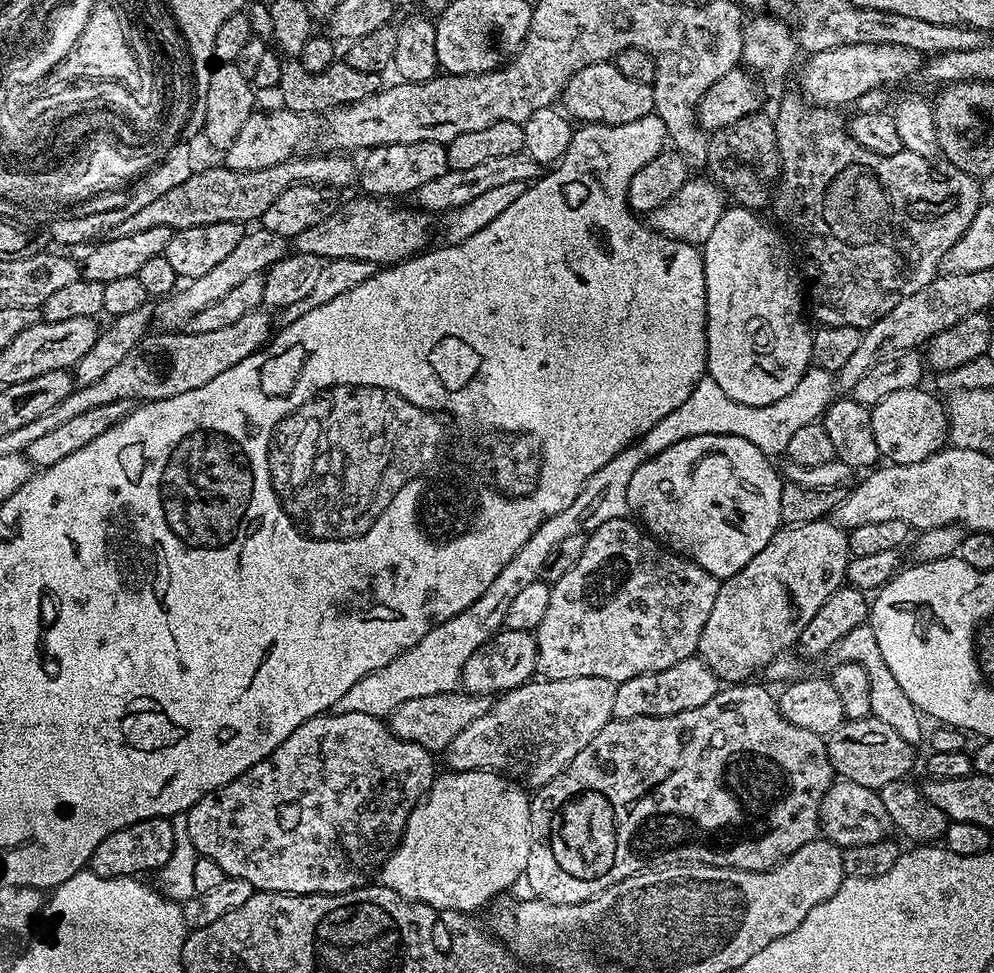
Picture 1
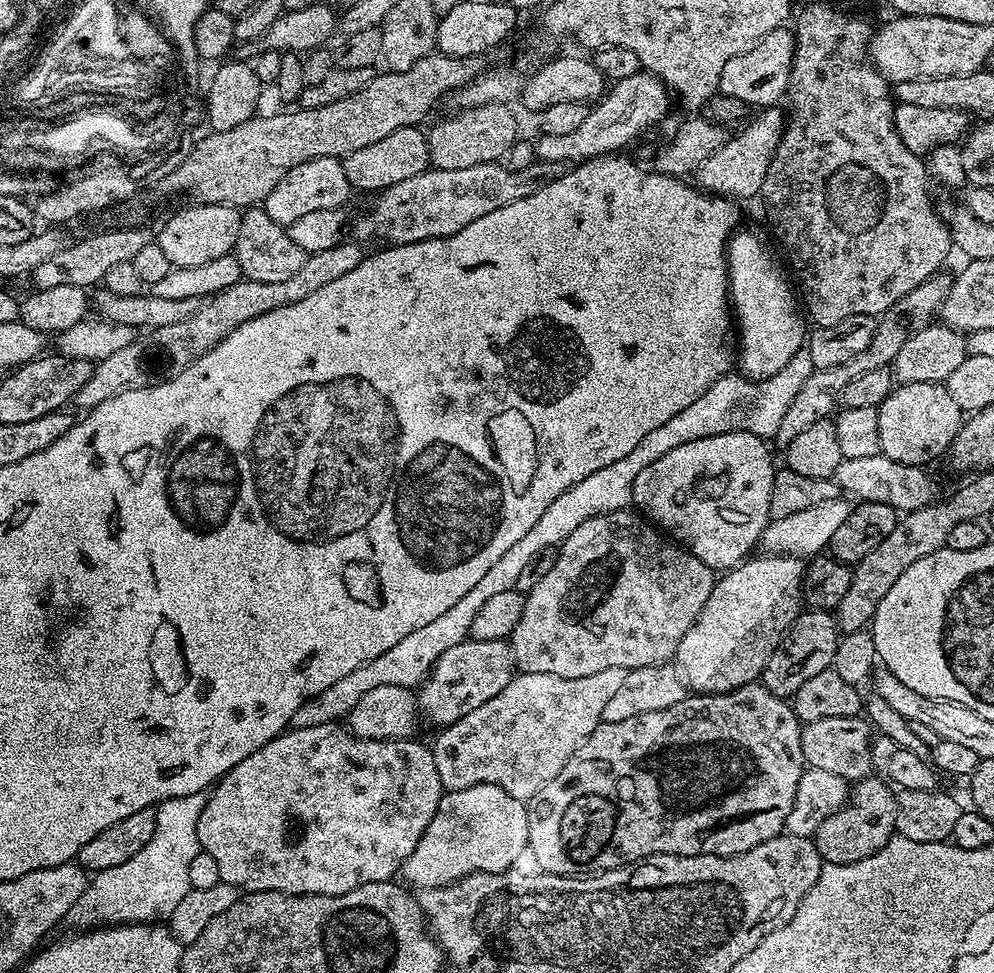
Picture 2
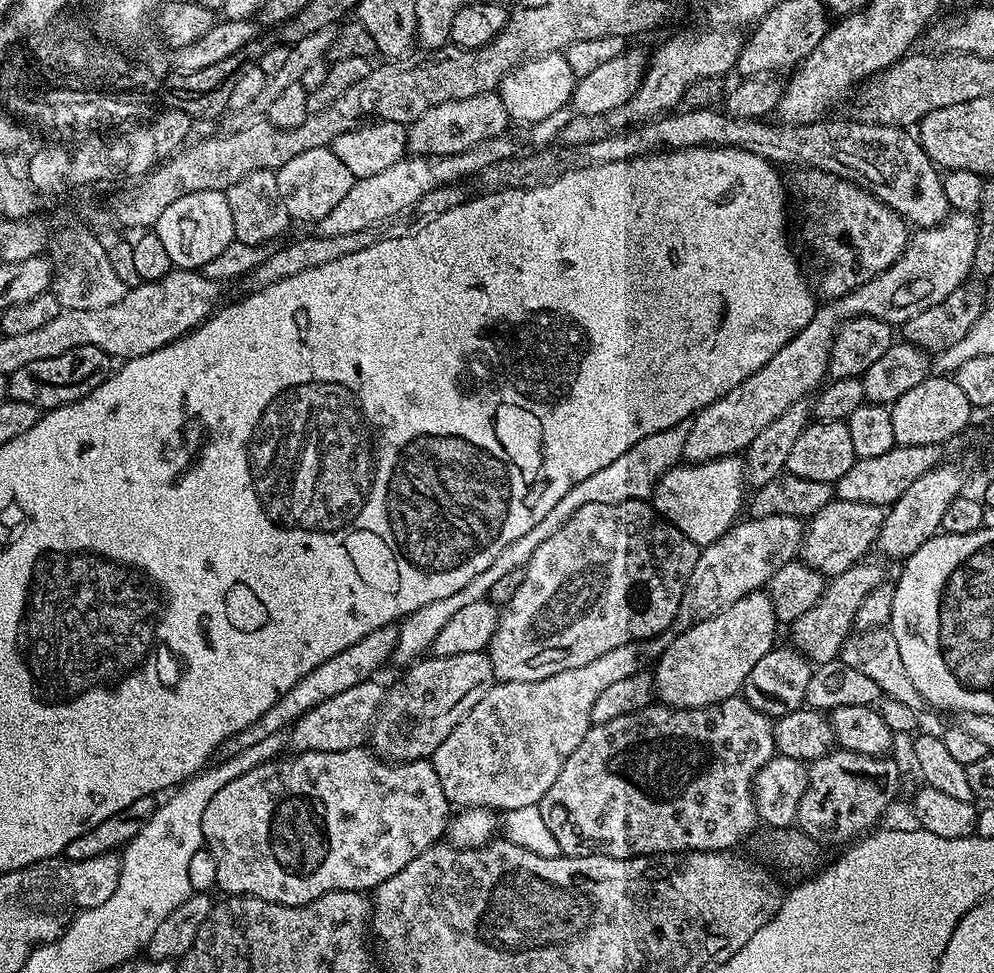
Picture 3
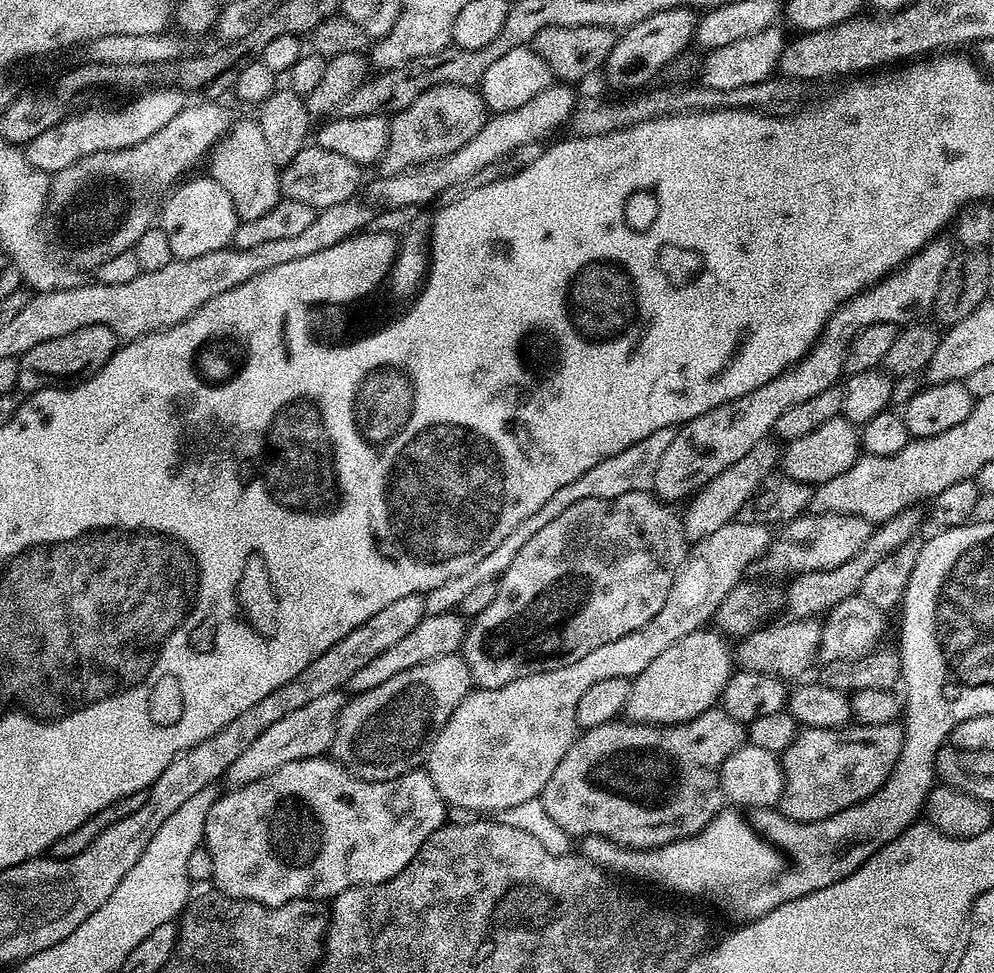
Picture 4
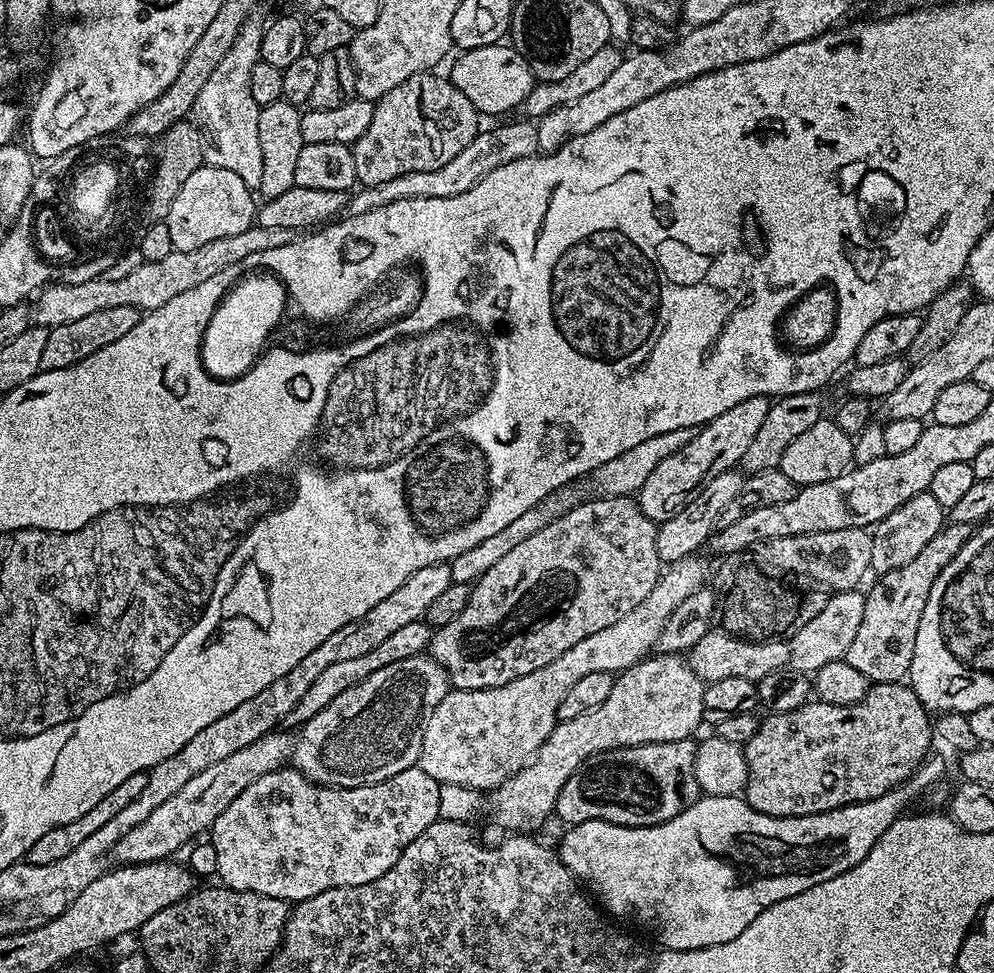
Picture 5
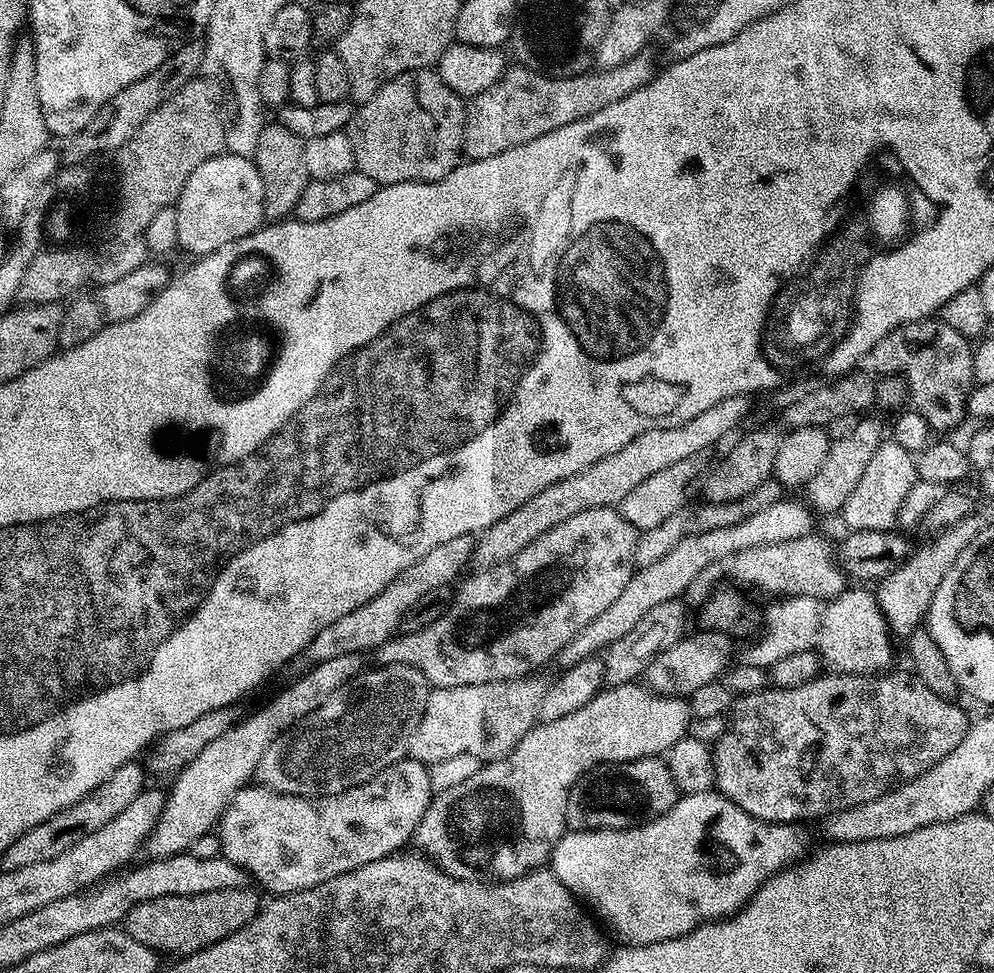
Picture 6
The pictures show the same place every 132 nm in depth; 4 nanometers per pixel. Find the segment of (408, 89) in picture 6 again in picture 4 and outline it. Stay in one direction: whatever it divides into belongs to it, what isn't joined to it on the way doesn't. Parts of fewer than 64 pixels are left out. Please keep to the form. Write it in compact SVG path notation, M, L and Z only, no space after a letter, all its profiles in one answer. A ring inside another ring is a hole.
M439 84L418 94L418 98L414 98L414 102L410 102L410 106L406 106L391 117L390 140L383 158L378 161L379 175L397 176L398 173L404 172L416 164L425 164L431 160L440 160L444 156L454 154L454 150L458 150L458 146L466 146L466 142L470 142L470 138L474 138L474 134L478 134L478 130L482 130L489 115L489 110L475 87Z

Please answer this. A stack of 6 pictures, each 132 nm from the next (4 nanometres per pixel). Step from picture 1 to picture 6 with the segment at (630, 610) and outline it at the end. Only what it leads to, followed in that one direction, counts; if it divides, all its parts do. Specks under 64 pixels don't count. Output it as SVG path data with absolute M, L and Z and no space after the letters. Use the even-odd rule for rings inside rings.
M616 508L582 510L582 514L574 514L574 518L566 518L566 522L560 523L559 526L554 526L554 530L546 530L546 534L534 538L534 542L530 542L530 546L526 546L526 550L518 550L518 554L514 554L514 558L506 558L506 562L501 564L473 571L473 576L460 589L459 587L455 589L452 604L449 605L440 618L435 619L434 622L423 627L422 630L417 630L413 633L400 632L393 636L382 647L375 649L375 663L380 666L386 664L414 666L414 670L418 670L428 679L428 683L432 688L474 686L482 682L518 680L525 676L539 673L541 671L539 668L543 664L551 665L555 661L556 655L562 650L562 646L566 646L566 642L570 642L570 638L574 638L574 634L578 634L578 630L582 630L582 626L590 626L590 622L594 622L594 618L598 618L598 614L602 614L602 610L609 608L614 603L614 598L618 598L618 594L622 594L622 589L625 588L626 582L630 582L632 573L637 569L637 535L637 528L630 526L630 522L626 522L626 518L622 518L622 514Z

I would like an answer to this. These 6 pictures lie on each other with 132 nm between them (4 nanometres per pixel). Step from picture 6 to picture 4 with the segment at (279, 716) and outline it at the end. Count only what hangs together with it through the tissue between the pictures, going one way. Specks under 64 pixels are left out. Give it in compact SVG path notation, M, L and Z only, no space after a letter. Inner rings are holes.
M453 610L442 614L425 614L422 622L410 630L410 634L405 634L402 642L390 646L390 650L382 650L378 658L371 662L366 662L362 670L358 670L350 677L346 685L349 693L365 692L374 690L381 682L387 682L389 678L394 678L394 674L402 674L402 670L410 670L410 666L422 666L422 662L434 662L434 658L443 656L455 656L464 647L464 636L468 633L468 624L465 617L460 612Z

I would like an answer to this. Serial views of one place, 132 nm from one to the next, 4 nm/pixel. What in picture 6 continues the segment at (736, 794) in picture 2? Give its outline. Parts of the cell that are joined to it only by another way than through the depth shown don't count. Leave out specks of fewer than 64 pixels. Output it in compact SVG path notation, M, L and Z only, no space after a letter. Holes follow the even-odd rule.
M647 756L617 764L598 764L570 790L564 823L574 832L638 828L666 814L681 795L661 757Z

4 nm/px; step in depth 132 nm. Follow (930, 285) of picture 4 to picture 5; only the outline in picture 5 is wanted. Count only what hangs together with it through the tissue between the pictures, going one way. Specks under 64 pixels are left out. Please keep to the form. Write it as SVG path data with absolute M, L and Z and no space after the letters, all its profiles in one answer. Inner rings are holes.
M755 396L730 406L726 414L718 414L709 424L703 425L690 443L670 454L670 458L662 458L662 462L654 466L650 478L646 478L640 487L638 503L642 514L646 514L646 518L658 526L681 512L706 485L718 478L718 474L735 469L743 461L750 442L754 442L758 435L758 429L762 427L768 413L769 403L769 397Z

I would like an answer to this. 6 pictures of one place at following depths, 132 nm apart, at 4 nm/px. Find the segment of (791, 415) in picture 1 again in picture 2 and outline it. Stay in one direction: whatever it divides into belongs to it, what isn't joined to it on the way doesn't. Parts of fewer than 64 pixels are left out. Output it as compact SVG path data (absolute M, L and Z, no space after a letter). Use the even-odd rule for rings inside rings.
M801 350L786 362L786 366L778 374L774 374L768 380L757 380L755 382L745 378L740 374L729 374L718 378L714 386L702 394L702 398L690 402L686 410L674 414L667 422L658 426L658 430L650 430L626 458L618 458L618 462L606 466L602 470L594 470L590 478L580 478L566 494L556 494L556 497L534 522L531 528L519 542L514 542L490 570L486 570L483 578L475 584L463 598L458 598L450 610L437 612L434 622L426 622L426 626L421 626L418 630L406 634L406 638L401 638L390 650L384 654L378 654L378 658L368 660L358 670L346 674L346 678L338 678L334 686L324 686L322 694L314 694L314 698L304 700L298 710L294 710L294 718L291 727L305 728L306 726L322 726L323 724L334 724L343 721L348 712L358 704L359 699L368 691L375 690L377 686L402 686L403 688L415 689L428 676L429 670L436 665L438 658L450 650L450 646L458 646L462 641L469 639L474 614L493 594L502 594L502 590L514 588L518 574L528 565L530 558L547 548L556 548L586 518L594 518L598 514L607 512L623 512L632 504L632 491L634 490L634 478L642 474L650 462L658 462L662 454L676 449L678 446L686 446L686 442L694 442L698 438L710 438L714 434L722 434L733 430L748 429L755 436L765 438L775 437L778 426L782 426L782 418L786 415L786 410L790 410L790 402L794 402L794 394L802 390L802 382L810 378L813 372L812 359L807 350Z

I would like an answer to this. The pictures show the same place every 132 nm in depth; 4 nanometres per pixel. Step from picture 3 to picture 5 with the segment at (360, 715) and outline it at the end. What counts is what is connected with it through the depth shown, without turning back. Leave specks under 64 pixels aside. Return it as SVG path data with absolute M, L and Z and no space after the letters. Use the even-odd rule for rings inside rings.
M280 731L268 732L258 738L258 742L250 742L250 746L238 750L238 754L230 754L230 758L214 762L214 766L202 770L202 774L194 774L194 778L190 778L190 782L186 782L186 786L182 786L174 798L166 798L166 802L162 802L162 806L158 806L158 810L146 818L146 822L138 822L130 834L122 834L111 850L111 859L116 859L115 863L120 866L166 860L175 857L180 847L183 849L191 845L199 837L196 836L199 832L207 833L218 814L222 814L222 810L226 810L226 806L230 806L230 802L234 802L234 798L238 798L246 786L258 782L262 774L270 774L289 763L293 737Z

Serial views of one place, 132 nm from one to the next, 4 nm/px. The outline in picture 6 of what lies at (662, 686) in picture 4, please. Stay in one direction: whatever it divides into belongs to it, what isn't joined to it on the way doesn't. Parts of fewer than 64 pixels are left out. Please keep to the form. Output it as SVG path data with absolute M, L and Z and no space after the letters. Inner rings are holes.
M640 682L614 684L605 687L590 702L586 702L586 706L582 706L582 710L574 710L574 714L566 714L566 718L554 718L553 720L538 722L523 736L518 742L518 746L514 746L514 750L510 750L503 758L487 761L476 774L471 775L461 785L453 786L445 792L435 793L426 814L422 814L422 822L418 822L416 827L414 844L417 844L417 846L415 845L415 847L422 850L423 855L427 856L432 863L439 866L446 874L450 874L459 880L485 879L489 882L499 882L525 876L528 872L535 872L536 869L545 867L551 861L554 846L563 838L566 831L564 819L566 818L566 802L570 790L590 769L595 768L598 764L617 764L618 762L637 760L647 756L663 757L676 743L689 735L693 719L689 701L679 696L660 696Z

